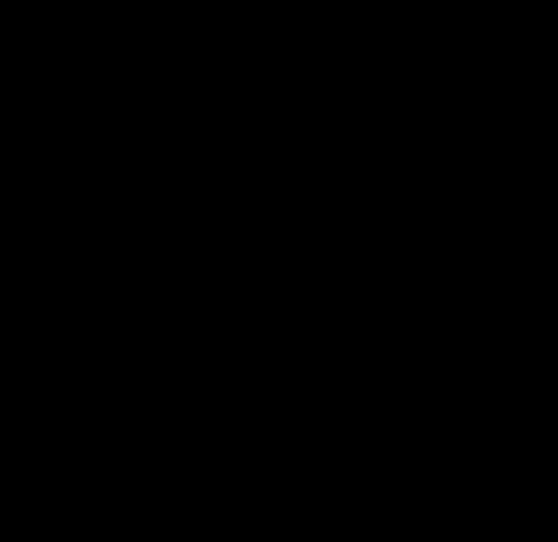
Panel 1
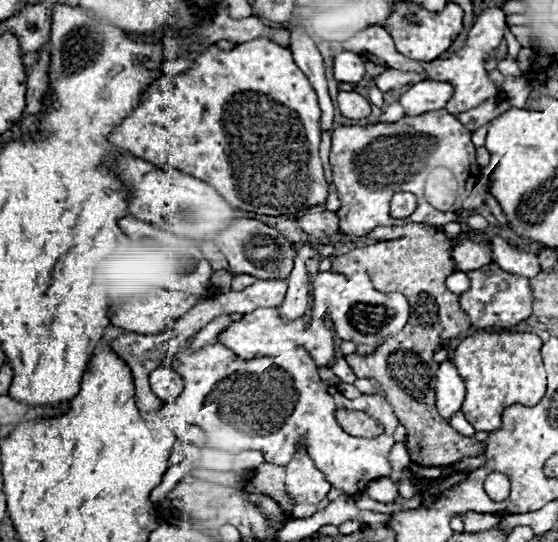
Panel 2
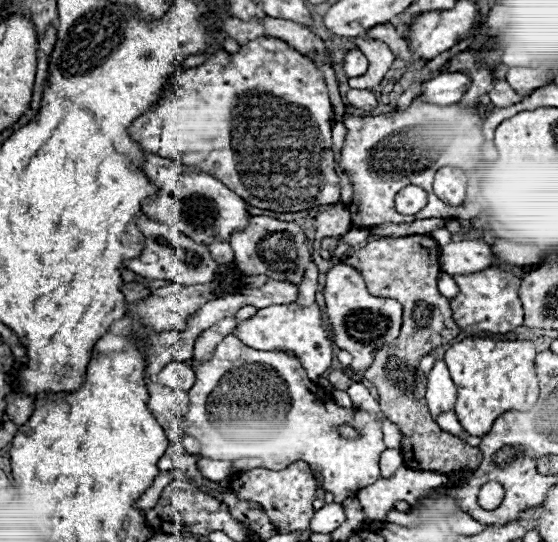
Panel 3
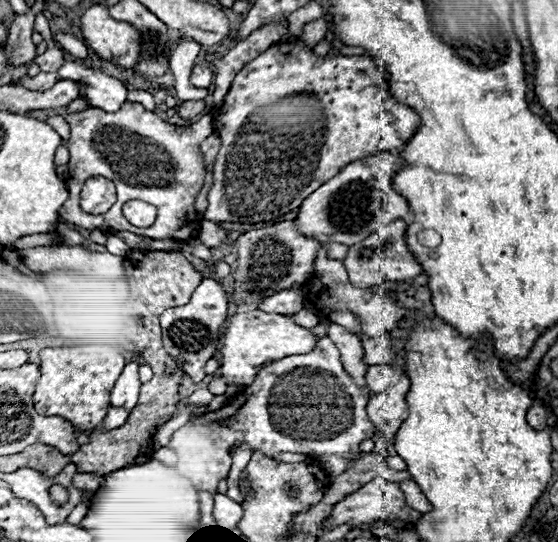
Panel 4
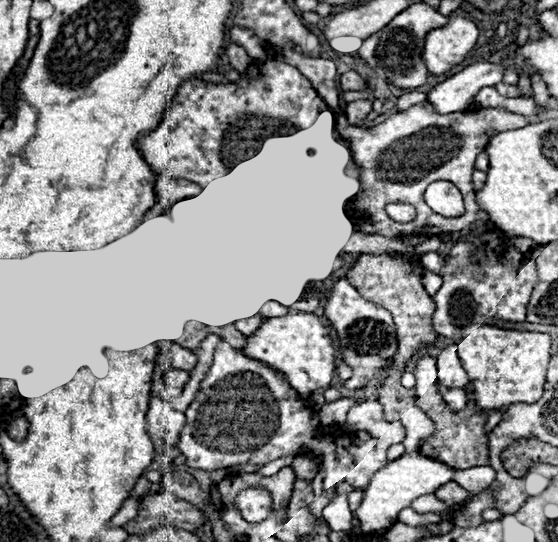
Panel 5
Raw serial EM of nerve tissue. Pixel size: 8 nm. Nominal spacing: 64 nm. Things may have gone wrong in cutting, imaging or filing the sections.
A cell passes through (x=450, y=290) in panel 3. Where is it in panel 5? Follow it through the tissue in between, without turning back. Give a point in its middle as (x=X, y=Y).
(x=432, y=282)

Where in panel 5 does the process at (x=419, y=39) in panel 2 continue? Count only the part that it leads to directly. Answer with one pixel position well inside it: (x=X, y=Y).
(x=446, y=47)

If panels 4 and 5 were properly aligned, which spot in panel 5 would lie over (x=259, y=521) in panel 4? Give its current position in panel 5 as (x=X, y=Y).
(x=305, y=520)

